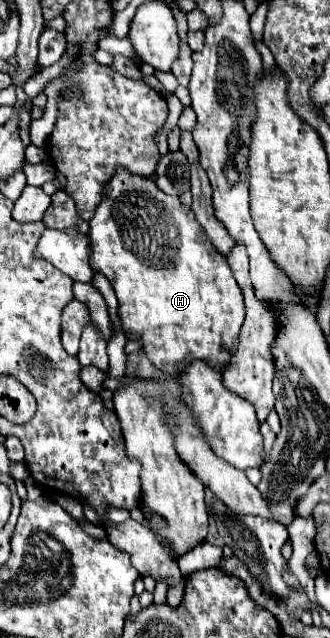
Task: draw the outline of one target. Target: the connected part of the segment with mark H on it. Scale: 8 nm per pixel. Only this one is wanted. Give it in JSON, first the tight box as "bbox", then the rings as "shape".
{"bbox":[89,168,245,376],"shape":[[[119,168],[105,186],[103,200],[89,226],[91,266],[111,282],[119,300],[117,316],[121,326],[129,338],[141,340],[143,352],[153,366],[169,376],[179,376],[187,368],[185,362],[203,360],[223,372],[237,350],[245,306],[227,258],[207,240],[193,212],[185,210],[177,196],[161,192],[149,178],[133,176]]]}

